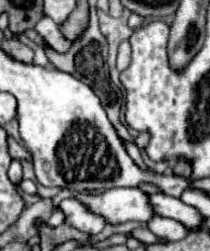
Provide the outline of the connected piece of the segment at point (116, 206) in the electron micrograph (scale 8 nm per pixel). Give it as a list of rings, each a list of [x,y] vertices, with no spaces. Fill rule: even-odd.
[[[111,188],[99,196],[77,194],[75,198],[107,224],[123,224],[129,220],[149,222],[155,216],[147,194],[139,188]]]

